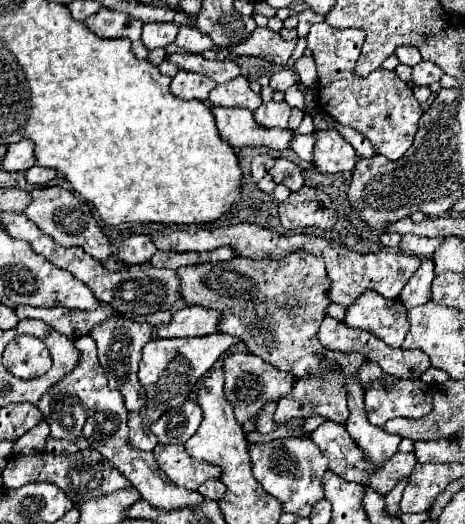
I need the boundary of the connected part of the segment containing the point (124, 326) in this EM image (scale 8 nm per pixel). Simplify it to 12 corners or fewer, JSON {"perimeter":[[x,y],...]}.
{"perimeter":[[113,317],[93,327],[99,363],[129,413],[145,405],[137,379],[149,325]]}

